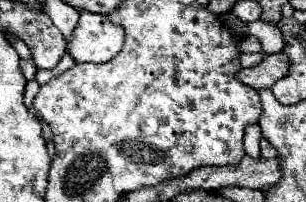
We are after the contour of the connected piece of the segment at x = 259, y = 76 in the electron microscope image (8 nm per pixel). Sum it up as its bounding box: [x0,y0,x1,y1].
[235,53,289,89]

